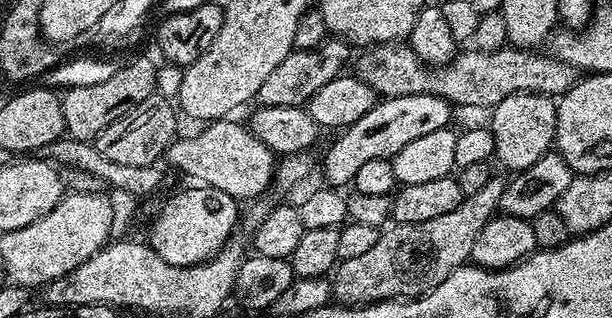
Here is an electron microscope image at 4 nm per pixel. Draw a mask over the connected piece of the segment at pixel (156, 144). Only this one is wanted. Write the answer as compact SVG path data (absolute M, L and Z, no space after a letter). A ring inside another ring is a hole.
M158 93L152 94L146 100L142 100L142 104L126 112L126 116L102 128L94 145L98 148L98 152L102 152L102 156L106 156L106 160L114 160L114 164L157 165L167 155L169 144L178 137L176 114L178 115L177 107L169 99L161 97Z

